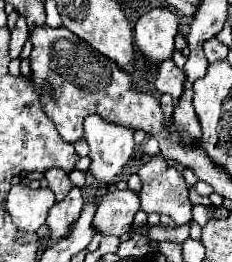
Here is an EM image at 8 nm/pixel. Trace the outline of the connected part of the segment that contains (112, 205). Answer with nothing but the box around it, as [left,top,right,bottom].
[92,190,140,236]

